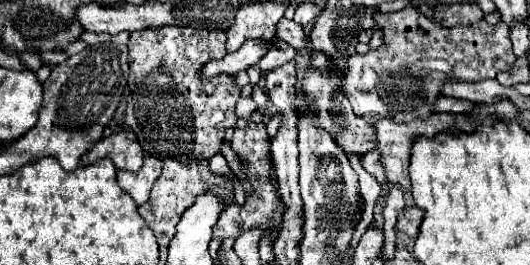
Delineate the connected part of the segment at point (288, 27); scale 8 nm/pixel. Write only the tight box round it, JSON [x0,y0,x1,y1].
[276,19,306,49]

